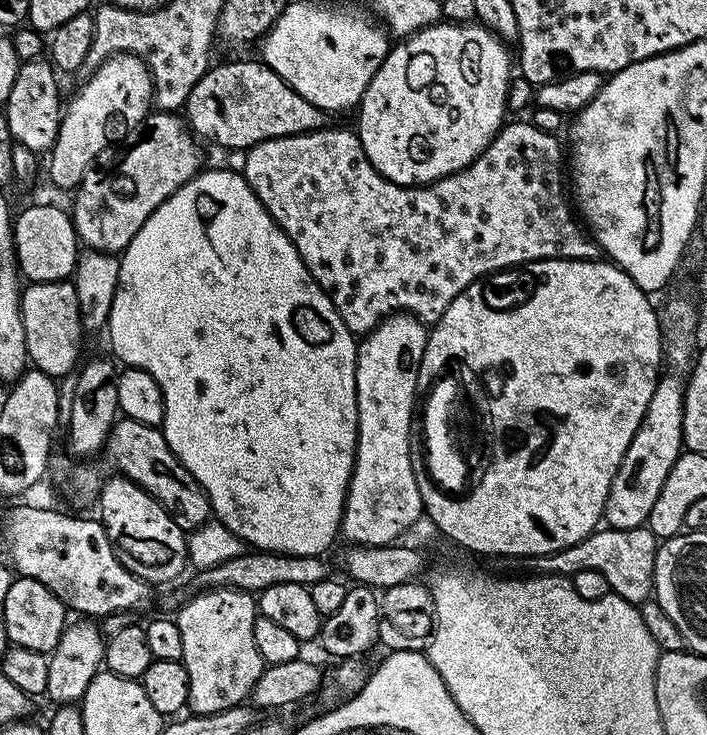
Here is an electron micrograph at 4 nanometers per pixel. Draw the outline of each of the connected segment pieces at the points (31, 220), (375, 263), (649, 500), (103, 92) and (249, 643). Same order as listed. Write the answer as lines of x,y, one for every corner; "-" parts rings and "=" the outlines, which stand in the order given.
32,204
21,212
17,211
12,226
12,246
21,277
34,284
69,279
75,273
82,251
71,215
56,204
=
505,123
497,132
496,137
488,144
488,149
470,166
466,166
461,172
455,172
446,178
436,180
433,184
411,188
403,188
402,185
386,179
373,166
370,158
366,158
359,135
353,129
351,132
348,128
329,126
318,132
263,140
261,144
255,144
253,148
247,149
243,156
242,175
245,182
250,186
250,190
254,190
258,202
266,206
270,218
274,218
274,222
290,238
290,242
294,242
294,250
298,250
302,262
308,267
312,277
316,279
317,286
332,299
342,322
346,322
346,326
353,334
372,332
382,320
393,314
415,316
425,326
431,326
442,318
446,306
450,306
450,302
454,302
454,298
458,298
458,294
462,294
466,286
477,283
490,272
531,264
534,260
595,260
601,255
600,247
582,227
574,211
574,204
570,199
569,189
566,187
565,149
564,152
560,149
559,142
546,129
535,128
532,124
=
661,375
656,392
650,398
640,429
634,434
622,462
612,479
608,497
604,503
603,519
610,528
638,528
648,523
648,515
662,486
666,474
680,456
684,443
684,385
685,381
676,376
=
118,52
108,60
102,61
87,77
88,81
72,96
72,101
67,101
66,111
60,117
60,129
56,144
52,147
48,160
48,176
56,188
79,188
88,169
105,150
113,147
117,142
123,141
129,131
143,122
149,115
154,104
152,90
152,75
148,73
148,65
141,57
131,52
=
217,587
201,591
193,600
188,600
174,616
182,634
182,663
190,678
188,708
195,715
218,714
227,708
243,705
251,697
258,678
266,667
258,646
254,646
254,622
258,619
258,600
253,593
242,589

